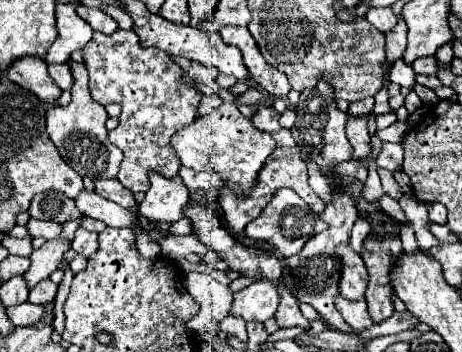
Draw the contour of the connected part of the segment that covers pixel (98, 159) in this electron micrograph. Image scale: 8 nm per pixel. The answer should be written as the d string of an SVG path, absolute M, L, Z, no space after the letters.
M71 62L71 72L73 72L73 100L69 106L53 106L47 110L47 134L55 142L55 146L61 150L61 156L65 158L67 164L75 172L87 178L117 178L123 154L119 152L117 146L107 142L107 112L105 106L97 104L91 98L89 92L89 78L87 78L87 68L83 64Z

